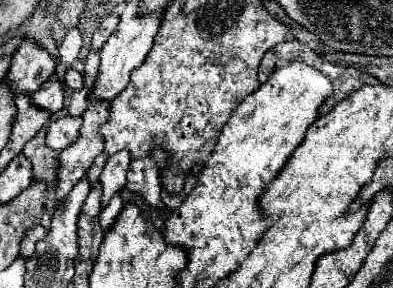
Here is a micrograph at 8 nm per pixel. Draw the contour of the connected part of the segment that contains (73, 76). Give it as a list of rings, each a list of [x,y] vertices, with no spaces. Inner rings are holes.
[[[69,69],[67,75],[65,75],[65,83],[73,89],[73,91],[81,91],[85,85],[83,85],[83,75],[75,69]]]

